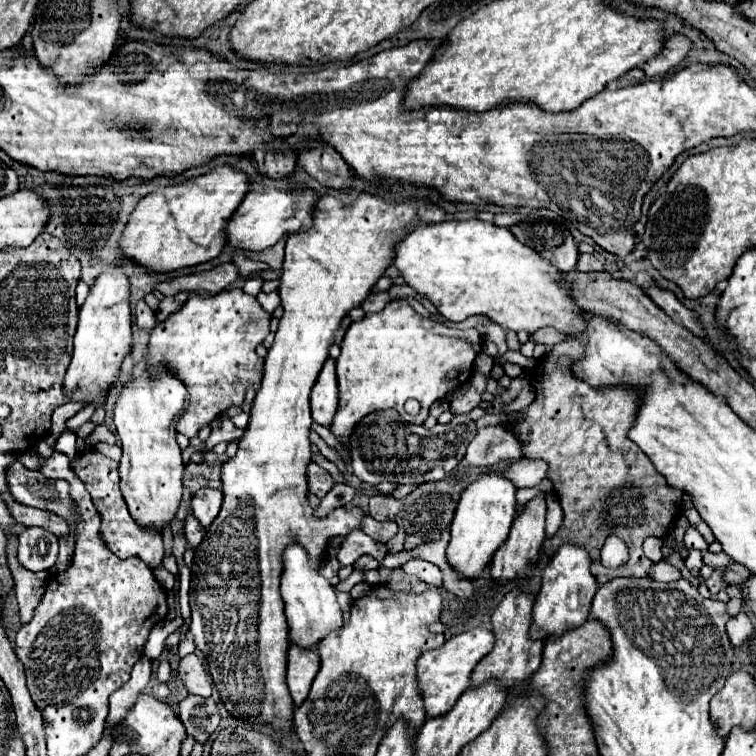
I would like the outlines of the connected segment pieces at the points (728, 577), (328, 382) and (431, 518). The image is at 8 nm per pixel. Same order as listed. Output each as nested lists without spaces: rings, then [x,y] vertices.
[[[731,563],[731,565],[727,565],[721,573],[723,573],[723,581],[725,581],[727,585],[741,585],[745,579],[751,577],[749,569],[745,569],[745,567],[739,565],[739,563]]]
[[[327,357],[315,385],[311,391],[311,415],[319,425],[329,427],[337,411],[337,377],[335,377],[335,359]]]
[[[445,477],[433,481],[431,485],[417,485],[407,497],[393,499],[389,495],[371,495],[369,499],[369,515],[375,521],[395,521],[405,533],[423,535],[423,543],[431,543],[441,539],[443,531],[451,525],[461,493],[475,481],[477,477]]]

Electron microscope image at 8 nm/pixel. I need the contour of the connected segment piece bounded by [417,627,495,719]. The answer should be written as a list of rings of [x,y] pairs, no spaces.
[[[471,629],[447,639],[439,649],[425,651],[417,661],[419,693],[425,703],[425,711],[431,717],[441,717],[453,709],[457,699],[471,687],[471,671],[493,649],[495,635],[487,629]]]

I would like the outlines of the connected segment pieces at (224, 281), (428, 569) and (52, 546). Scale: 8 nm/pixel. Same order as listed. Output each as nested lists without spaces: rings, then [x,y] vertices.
[[[223,263],[205,273],[193,273],[187,277],[175,277],[165,283],[159,283],[155,289],[167,295],[177,295],[181,291],[199,293],[199,295],[217,295],[225,291],[239,277],[239,269],[233,263]]]
[[[413,563],[413,575],[417,575],[419,579],[423,579],[429,585],[441,587],[443,585],[443,575],[439,571],[439,567],[431,565],[431,563]]]
[[[25,529],[19,535],[19,563],[33,571],[47,571],[57,561],[57,537],[47,529]]]

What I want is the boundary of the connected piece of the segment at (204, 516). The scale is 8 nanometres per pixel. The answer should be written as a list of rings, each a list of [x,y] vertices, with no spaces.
[[[203,487],[203,489],[199,489],[193,495],[193,499],[191,499],[191,511],[201,521],[203,527],[209,527],[213,523],[213,519],[219,515],[221,503],[223,503],[223,493],[219,489]]]

